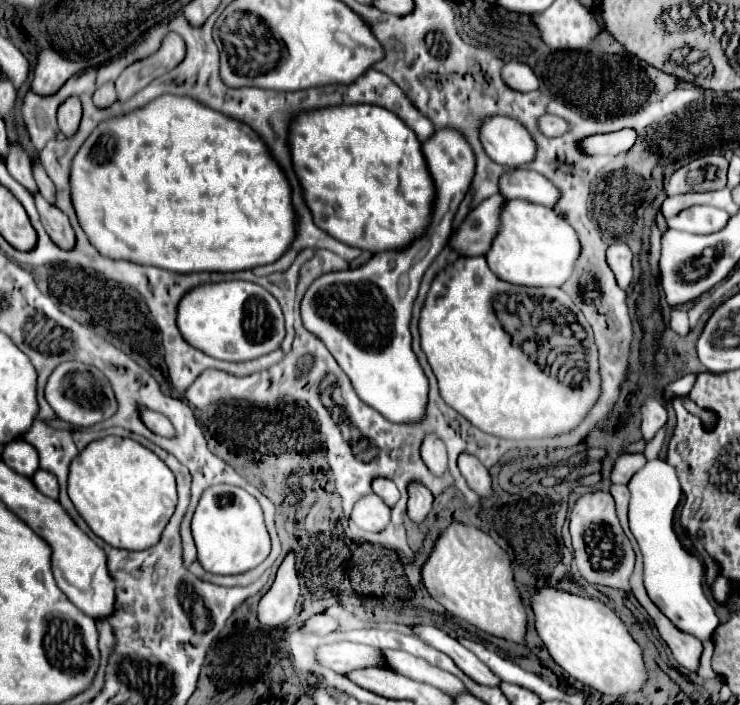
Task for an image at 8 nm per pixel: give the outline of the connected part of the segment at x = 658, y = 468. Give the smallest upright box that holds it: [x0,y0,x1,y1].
[629,460,719,640]

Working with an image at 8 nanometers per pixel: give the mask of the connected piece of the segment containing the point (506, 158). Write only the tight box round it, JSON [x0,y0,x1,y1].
[481,116,535,168]

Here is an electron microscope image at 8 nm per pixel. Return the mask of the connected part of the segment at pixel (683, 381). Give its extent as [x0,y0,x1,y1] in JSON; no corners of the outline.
[664,374,697,401]

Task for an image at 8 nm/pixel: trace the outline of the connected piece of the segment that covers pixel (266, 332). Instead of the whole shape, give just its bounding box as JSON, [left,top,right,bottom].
[177,280,285,362]

